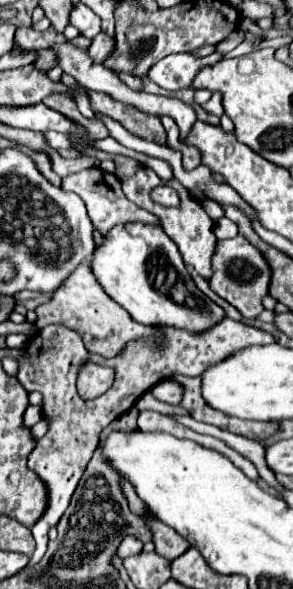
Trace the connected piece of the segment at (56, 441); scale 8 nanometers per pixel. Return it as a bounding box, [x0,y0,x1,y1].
[18,317,276,567]

